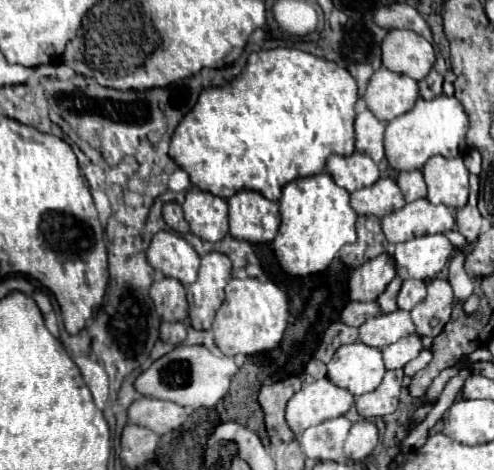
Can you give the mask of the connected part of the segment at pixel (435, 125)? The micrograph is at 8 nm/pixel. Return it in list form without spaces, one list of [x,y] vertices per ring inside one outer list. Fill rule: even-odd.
[[[439,95],[435,99],[417,99],[415,107],[401,117],[395,117],[385,127],[385,157],[395,171],[421,169],[425,161],[433,155],[443,157],[463,157],[467,151],[465,133],[469,129],[469,119],[461,103],[455,97]]]

